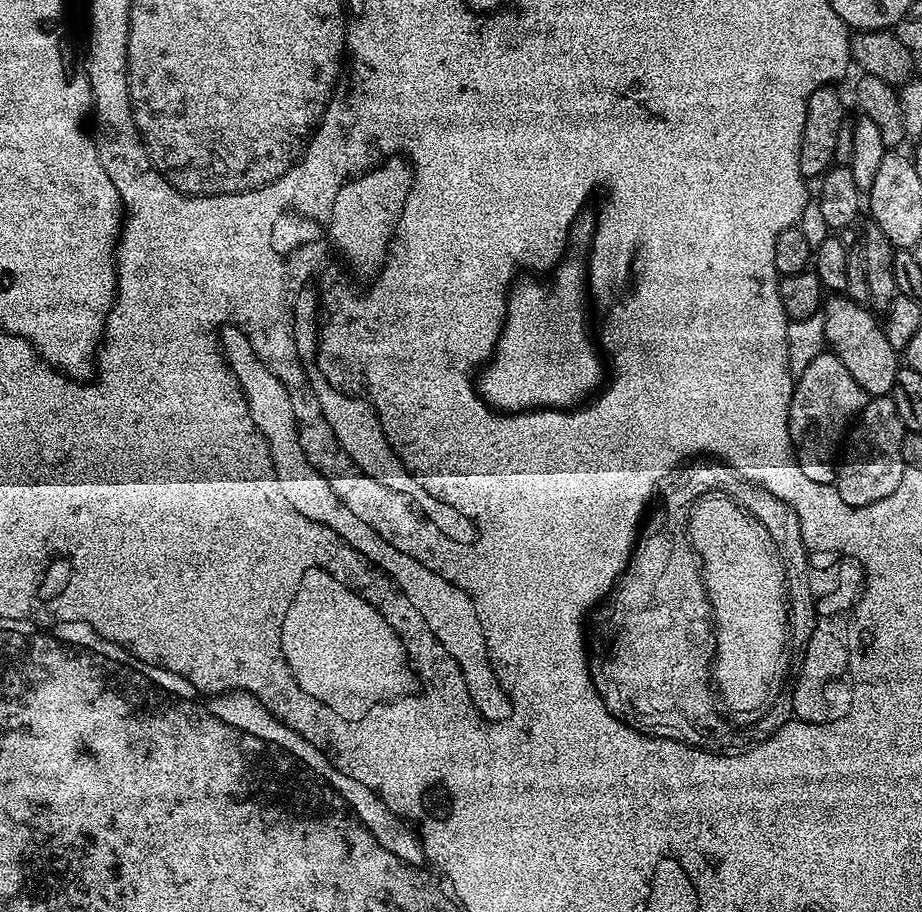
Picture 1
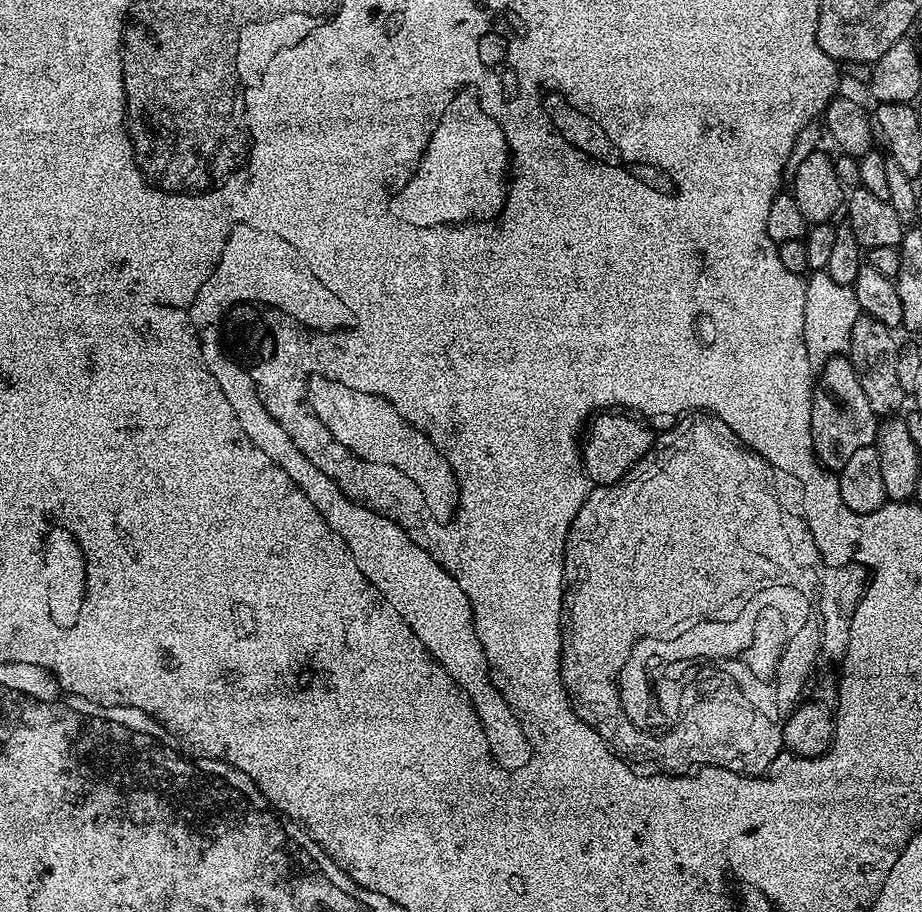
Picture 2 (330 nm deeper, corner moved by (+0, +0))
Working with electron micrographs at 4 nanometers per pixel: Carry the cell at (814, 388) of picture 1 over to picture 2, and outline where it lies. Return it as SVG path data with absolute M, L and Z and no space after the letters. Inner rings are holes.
M847 355L830 358L818 370L812 390L812 445L816 459L829 470L838 470L862 446L873 446L876 443L876 425L878 416L870 408L869 399L858 382L858 374Z

